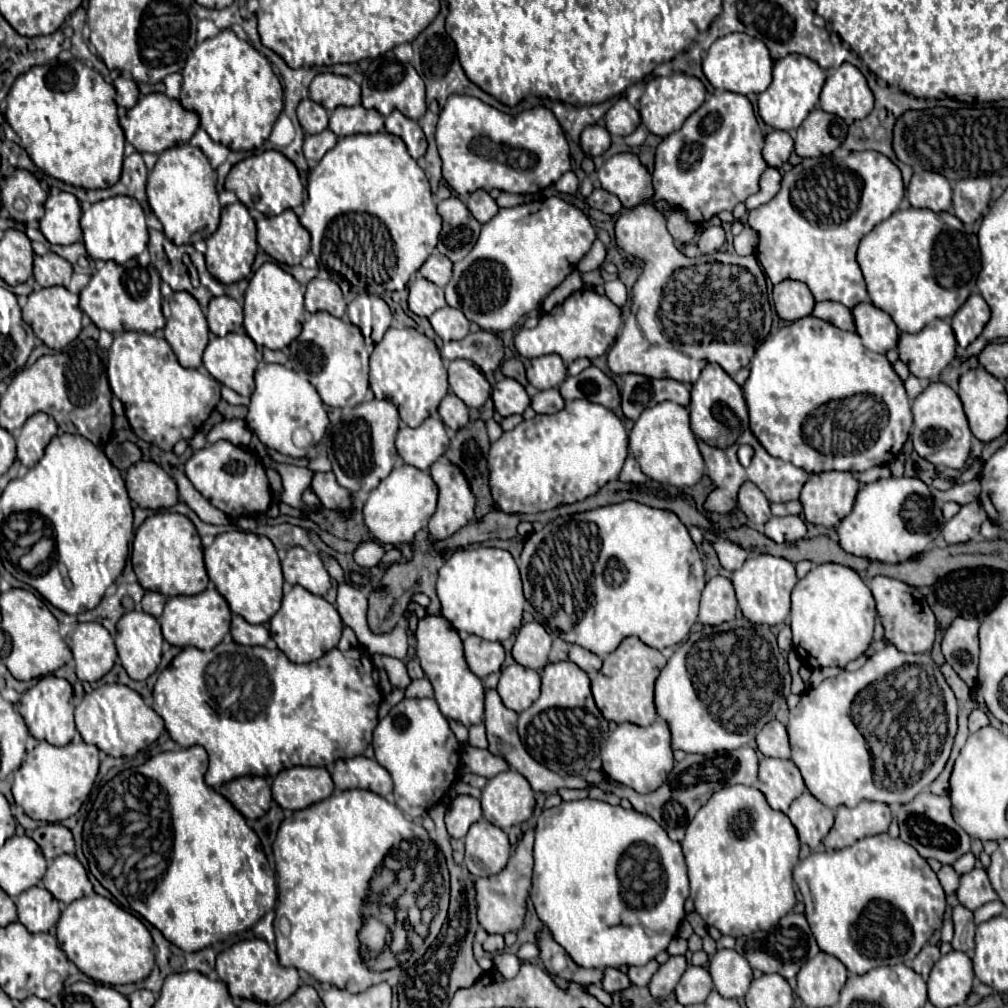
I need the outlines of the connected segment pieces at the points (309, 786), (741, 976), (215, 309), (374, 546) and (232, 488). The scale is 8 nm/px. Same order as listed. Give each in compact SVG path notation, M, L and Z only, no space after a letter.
M291 767L273 779L273 799L283 809L305 809L333 793L333 781L323 767Z
M719 949L709 961L709 973L713 977L715 989L729 999L743 997L753 981L747 959L735 949Z
M213 297L207 311L211 333L223 337L233 331L243 331L243 307L231 297Z
M361 541L357 543L357 549L353 551L353 559L359 567L363 569L373 569L379 561L381 561L381 555L385 553L383 545L377 543L377 541Z
M217 441L213 445L195 451L183 465L183 469L193 487L211 505L215 505L233 519L263 513L271 503L271 489L265 475L265 467L247 447L243 449L229 441Z

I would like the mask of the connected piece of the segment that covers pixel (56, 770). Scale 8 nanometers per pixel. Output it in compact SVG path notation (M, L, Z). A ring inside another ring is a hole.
M29 736L26 755L21 767L13 773L13 797L23 811L37 821L55 823L75 815L87 799L99 771L99 749L85 741L69 743L63 747L49 745Z

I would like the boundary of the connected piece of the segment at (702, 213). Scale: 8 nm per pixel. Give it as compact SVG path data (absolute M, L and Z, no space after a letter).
M713 93L685 123L661 141L655 155L655 201L665 199L681 207L697 225L721 211L733 211L749 195L759 191L759 177L767 169L761 155L763 131L751 101L745 95Z

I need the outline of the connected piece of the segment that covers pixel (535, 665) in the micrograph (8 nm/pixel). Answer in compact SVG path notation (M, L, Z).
M537 621L525 623L513 645L513 659L529 669L541 671L547 665L547 655L551 649L551 635Z

